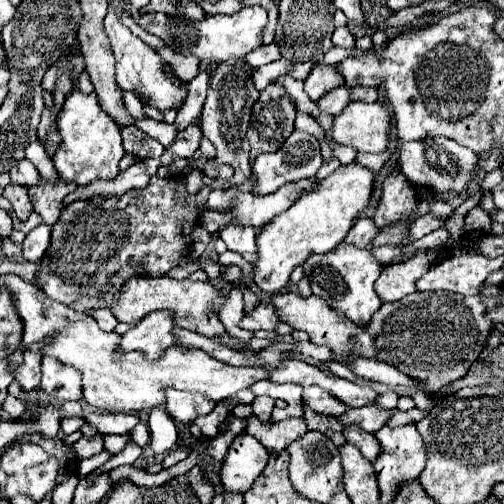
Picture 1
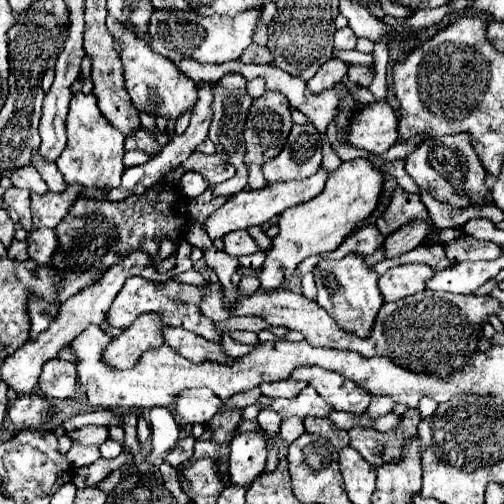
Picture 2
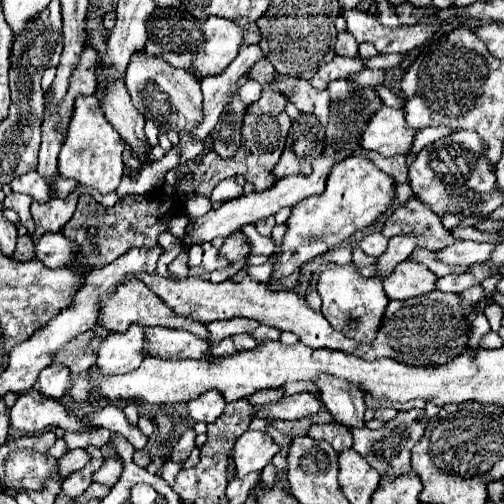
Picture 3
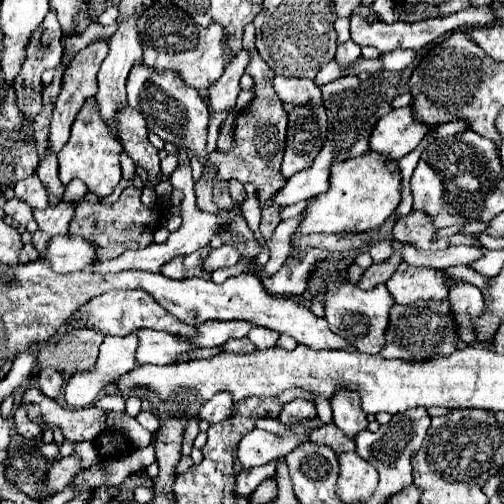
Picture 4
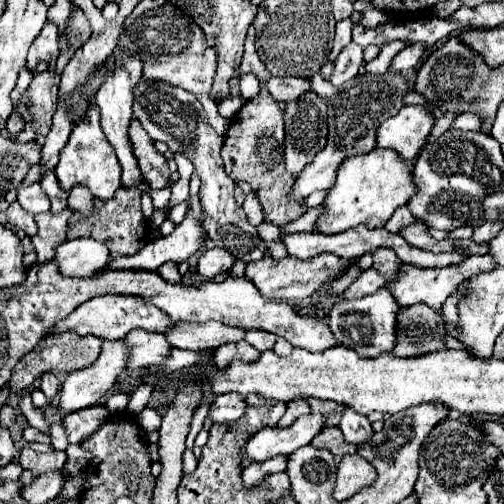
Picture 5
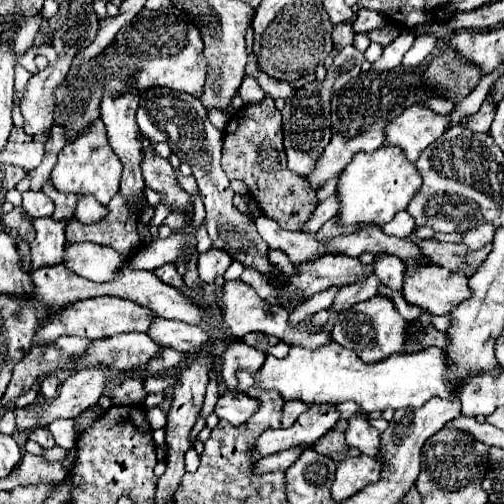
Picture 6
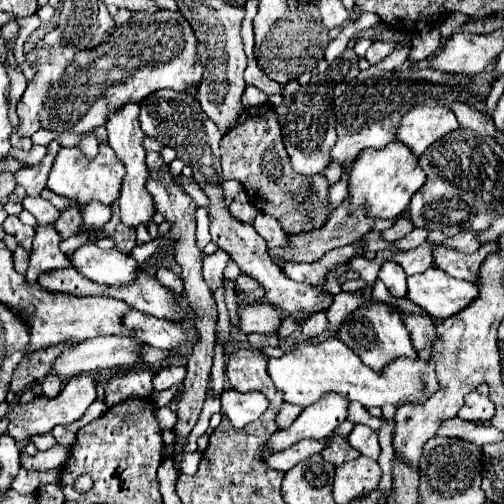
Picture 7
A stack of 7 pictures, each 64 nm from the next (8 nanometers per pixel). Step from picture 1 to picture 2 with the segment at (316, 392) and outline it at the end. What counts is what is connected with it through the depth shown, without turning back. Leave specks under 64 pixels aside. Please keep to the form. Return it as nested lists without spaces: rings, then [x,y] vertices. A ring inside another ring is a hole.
[[[306,386],[296,398],[289,400],[278,398],[270,402],[270,408],[274,412],[278,412],[282,418],[290,418],[290,416],[298,416],[300,420],[308,418],[308,416],[328,416],[332,412],[332,408],[328,408],[328,404],[324,404],[322,396],[316,396],[316,390],[312,386]]]

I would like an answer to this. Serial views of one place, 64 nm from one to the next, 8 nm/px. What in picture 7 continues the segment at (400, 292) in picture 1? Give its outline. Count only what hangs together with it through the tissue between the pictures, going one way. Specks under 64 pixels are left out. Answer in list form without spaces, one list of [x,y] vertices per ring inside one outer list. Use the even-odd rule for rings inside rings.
[[[440,268],[408,278],[408,298],[426,310],[426,314],[444,320],[478,298],[478,286],[456,280]]]

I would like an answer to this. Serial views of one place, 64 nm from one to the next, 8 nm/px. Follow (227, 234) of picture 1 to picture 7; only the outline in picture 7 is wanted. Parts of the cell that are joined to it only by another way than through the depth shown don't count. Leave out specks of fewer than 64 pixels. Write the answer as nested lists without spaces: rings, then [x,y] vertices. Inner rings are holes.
[[[218,250],[216,254],[204,258],[204,280],[208,282],[212,292],[216,292],[222,286],[222,280],[224,280],[222,272],[224,272],[228,260],[230,260],[230,256],[224,250]]]

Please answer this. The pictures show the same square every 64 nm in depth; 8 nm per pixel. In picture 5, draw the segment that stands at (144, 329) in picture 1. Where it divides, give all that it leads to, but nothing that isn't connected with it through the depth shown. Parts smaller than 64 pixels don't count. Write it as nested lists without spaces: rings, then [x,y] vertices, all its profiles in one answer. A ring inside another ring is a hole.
[[[104,340],[100,358],[92,366],[68,374],[68,378],[66,378],[66,390],[64,390],[64,384],[62,384],[62,392],[60,392],[60,400],[56,404],[56,412],[64,416],[64,414],[70,414],[70,412],[88,408],[88,406],[96,406],[102,400],[102,396],[118,380],[120,372],[124,370],[124,362],[126,360],[128,360],[128,350],[126,350],[126,344],[122,340],[120,342],[116,342],[116,340]]]

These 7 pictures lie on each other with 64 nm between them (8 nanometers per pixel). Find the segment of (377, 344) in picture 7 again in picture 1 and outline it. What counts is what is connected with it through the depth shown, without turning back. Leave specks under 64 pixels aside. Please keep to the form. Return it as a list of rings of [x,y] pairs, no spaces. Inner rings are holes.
[[[342,242],[334,252],[310,256],[304,262],[304,268],[306,268],[306,278],[312,284],[312,294],[326,300],[326,304],[332,310],[342,312],[348,320],[352,320],[360,328],[364,328],[370,322],[372,314],[382,306],[382,300],[374,292],[374,282],[380,276],[382,266],[374,260],[370,252],[352,248]]]

